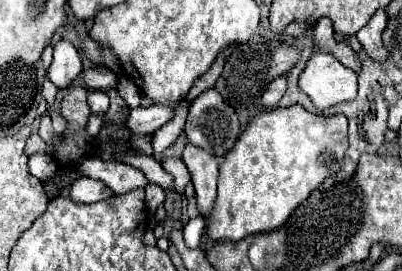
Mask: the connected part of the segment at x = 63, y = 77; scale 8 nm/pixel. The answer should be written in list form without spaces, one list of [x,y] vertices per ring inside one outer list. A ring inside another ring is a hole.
[[[59,40],[53,48],[55,48],[53,62],[47,70],[47,76],[55,86],[67,88],[73,82],[73,78],[77,78],[79,72],[83,70],[81,56],[77,48],[67,40]]]

